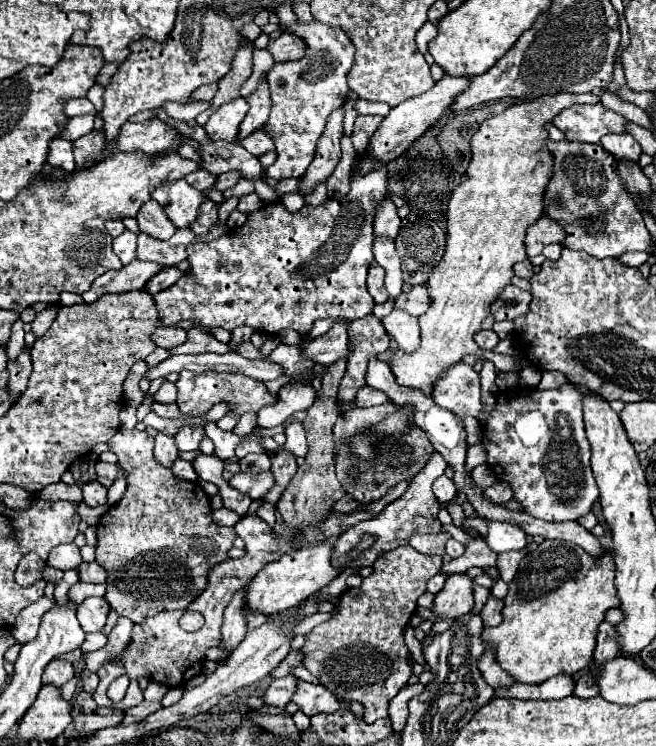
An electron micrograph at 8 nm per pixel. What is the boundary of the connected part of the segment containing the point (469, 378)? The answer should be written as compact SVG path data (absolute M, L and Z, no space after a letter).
M455 363L433 381L433 401L457 417L477 417L481 411L480 375L467 363Z

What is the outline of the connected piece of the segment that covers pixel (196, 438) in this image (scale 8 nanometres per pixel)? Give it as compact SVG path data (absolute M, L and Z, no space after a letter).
M183 427L177 435L175 435L175 443L179 451L195 451L203 439L205 431L201 427Z

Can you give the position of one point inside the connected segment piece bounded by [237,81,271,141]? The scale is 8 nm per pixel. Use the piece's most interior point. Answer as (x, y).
(259, 102)

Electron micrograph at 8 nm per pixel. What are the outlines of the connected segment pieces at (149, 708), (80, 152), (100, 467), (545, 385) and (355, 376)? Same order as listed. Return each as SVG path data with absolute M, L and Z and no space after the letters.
M143 701L143 703L139 703L139 705L135 705L135 707L131 707L131 709L127 709L125 711L125 725L131 725L131 723L139 723L139 721L143 721L149 713L153 713L153 711L157 711L161 707L161 703L159 701Z
M91 131L89 135L73 141L73 151L75 151L75 161L77 167L89 167L93 161L103 153L105 147L105 133L103 131Z
M99 461L99 463L95 465L95 471L97 471L99 477L107 477L107 479L115 481L121 469L119 469L119 465L111 465L111 463L103 463L103 461Z
M545 371L543 373L543 379L539 383L541 389L549 389L549 387L561 387L567 383L567 377L563 373L557 373L557 371Z
M375 315L361 317L349 323L349 345L351 345L351 355L347 359L347 371L339 383L337 391L337 401L339 405L343 403L353 403L355 395L361 387L365 387L365 373L367 373L367 363L373 357L379 357L389 349L389 333L381 325L381 321Z

